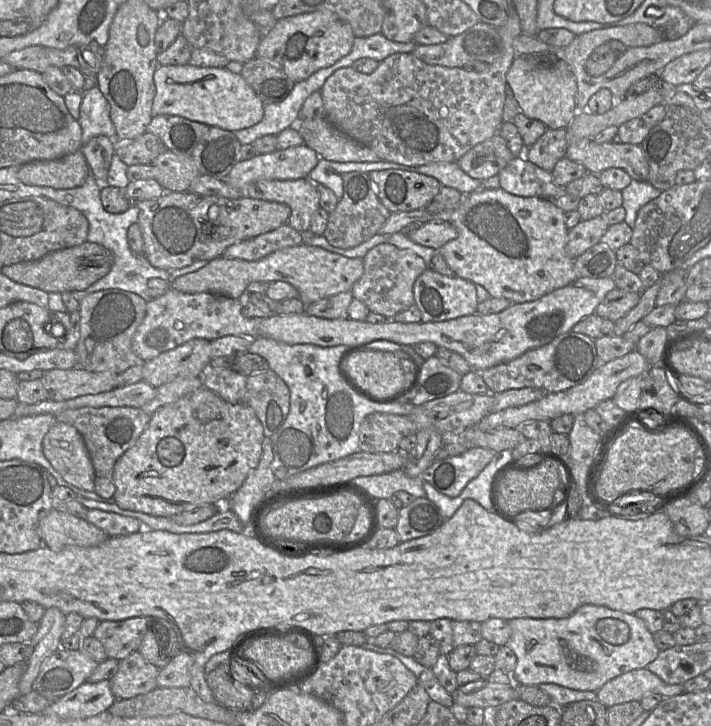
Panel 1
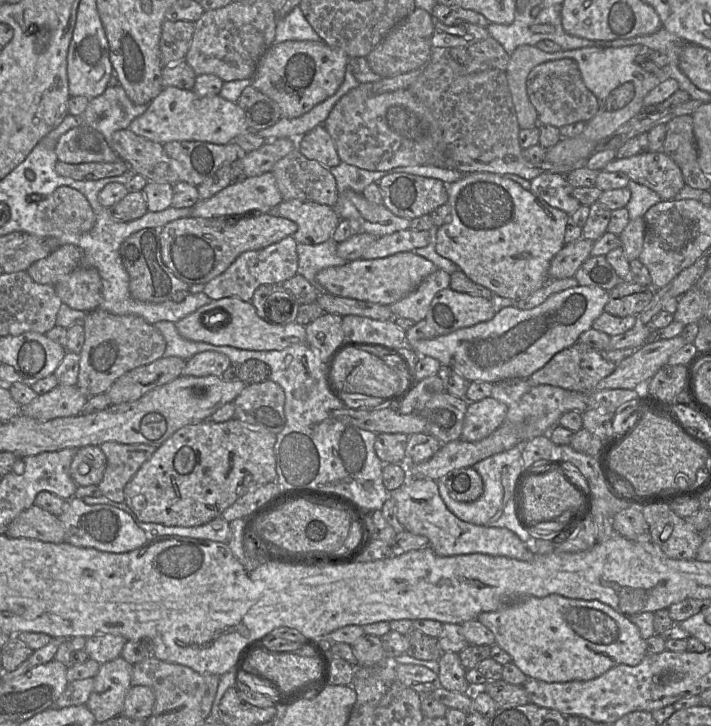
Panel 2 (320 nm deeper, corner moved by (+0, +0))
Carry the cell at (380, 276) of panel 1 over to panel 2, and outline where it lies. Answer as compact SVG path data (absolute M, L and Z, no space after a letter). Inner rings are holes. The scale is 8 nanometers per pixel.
M437 269L428 275L413 292L389 307L394 318L407 318L417 323L426 318L435 295L446 288L450 288L450 275L442 269Z

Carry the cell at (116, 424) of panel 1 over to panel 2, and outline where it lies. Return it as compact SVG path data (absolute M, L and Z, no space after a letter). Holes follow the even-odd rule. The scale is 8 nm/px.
M105 442L99 447L106 456L107 466L98 487L102 496L122 503L125 501L126 484L151 458L157 448L146 444L121 444L118 442Z

